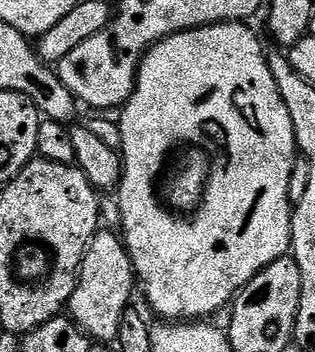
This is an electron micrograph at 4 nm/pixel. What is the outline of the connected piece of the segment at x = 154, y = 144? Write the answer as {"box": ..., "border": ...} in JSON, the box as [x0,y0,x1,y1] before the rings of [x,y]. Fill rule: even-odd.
{"box":[118,21,298,321],"border":[[[244,21],[211,23],[208,27],[180,31],[147,48],[138,64],[132,93],[122,108],[124,116],[120,119],[120,143],[118,142],[124,161],[124,173],[120,177],[118,188],[122,238],[149,305],[168,321],[200,321],[205,317],[212,317],[208,315],[214,314],[219,307],[227,308],[235,300],[241,287],[246,286],[259,271],[266,269],[266,265],[285,258],[292,245],[294,204],[288,199],[288,190],[291,173],[298,158],[296,138],[290,113],[286,113],[286,101],[282,101],[278,93],[274,73],[270,73],[266,47],[260,44],[259,37],[248,26]]]}

